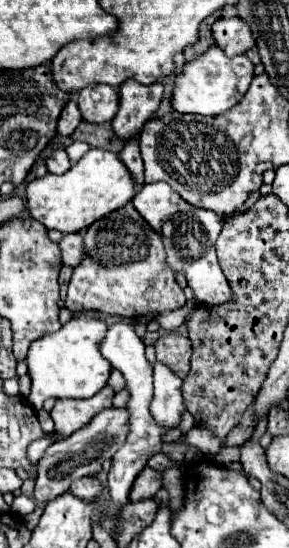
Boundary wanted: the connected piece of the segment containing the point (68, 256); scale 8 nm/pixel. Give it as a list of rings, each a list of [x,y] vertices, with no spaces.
[[[64,234],[62,242],[60,242],[60,250],[62,250],[62,262],[66,266],[78,266],[78,262],[82,262],[82,254],[84,254],[84,246],[82,246],[82,234]]]

